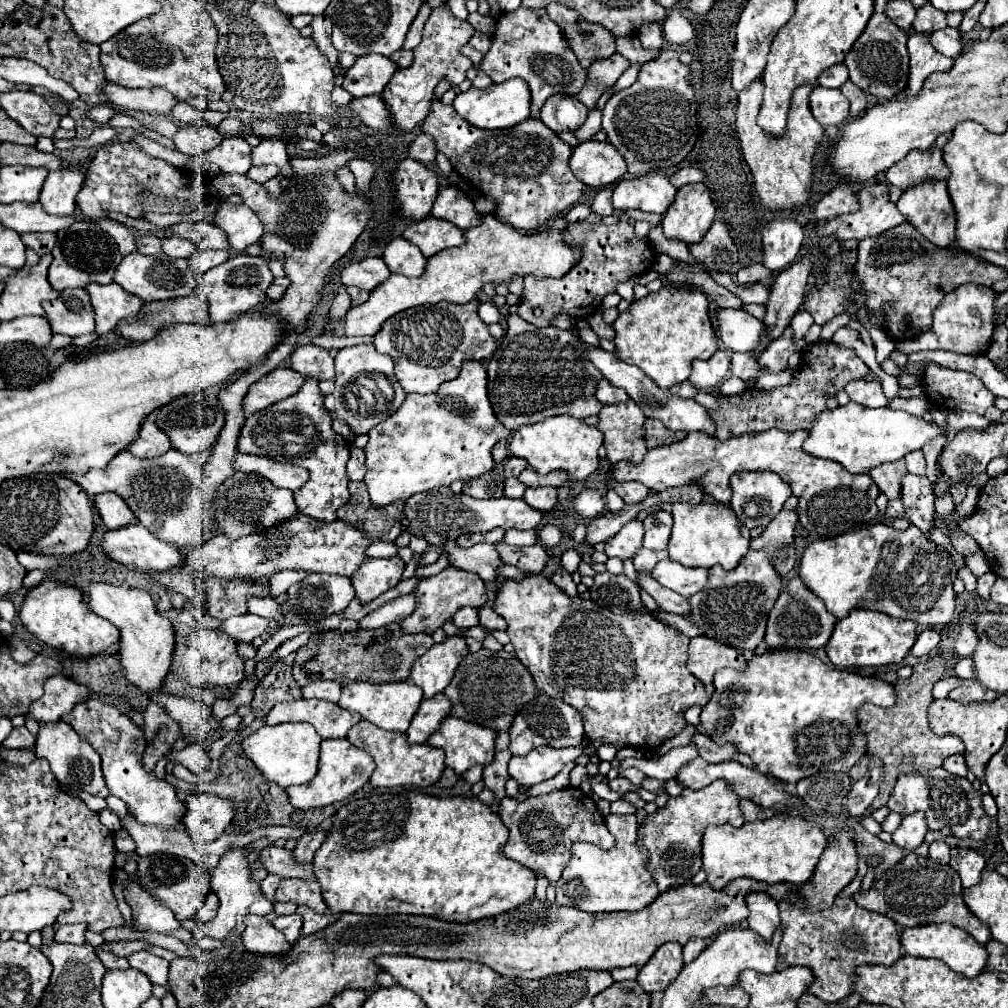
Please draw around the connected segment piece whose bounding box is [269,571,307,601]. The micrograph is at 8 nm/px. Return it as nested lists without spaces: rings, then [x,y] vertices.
[[[281,571],[281,573],[275,573],[271,579],[269,579],[269,593],[271,597],[277,601],[281,595],[285,595],[287,587],[293,585],[295,581],[301,581],[301,577],[307,575],[307,573],[301,573],[301,571]]]

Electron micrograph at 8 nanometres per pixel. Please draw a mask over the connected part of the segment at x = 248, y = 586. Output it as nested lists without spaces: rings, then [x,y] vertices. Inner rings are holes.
[[[207,577],[201,581],[203,589],[211,589],[205,597],[209,603],[209,615],[223,621],[233,615],[245,615],[247,613],[247,595],[267,595],[267,585],[255,585],[255,581],[249,579],[233,579],[233,581],[219,581],[213,577]]]

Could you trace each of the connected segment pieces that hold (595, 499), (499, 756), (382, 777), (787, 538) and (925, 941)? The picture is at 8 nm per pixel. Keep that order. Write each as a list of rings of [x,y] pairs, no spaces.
[[[585,489],[574,498],[573,508],[583,518],[593,518],[605,511],[606,504],[603,495],[597,490]]]
[[[499,751],[495,753],[493,761],[483,769],[483,781],[487,789],[491,789],[497,797],[497,803],[505,797],[505,783],[509,779],[507,775],[507,763],[511,759],[511,751]]]
[[[359,721],[349,733],[347,739],[367,751],[373,761],[375,761],[375,771],[371,775],[371,785],[373,787],[391,787],[391,785],[415,785],[415,787],[429,787],[439,781],[441,771],[445,769],[443,765],[443,751],[437,747],[431,747],[429,743],[417,743],[409,745],[405,741],[405,733],[395,733],[395,731],[383,731],[377,725],[369,721]]]
[[[781,509],[779,515],[763,529],[763,533],[751,541],[751,549],[763,549],[773,561],[773,567],[781,577],[785,577],[795,565],[793,533],[797,525],[797,513],[791,509]]]
[[[933,923],[933,925],[905,929],[901,935],[901,947],[911,957],[941,959],[955,973],[961,973],[967,977],[975,977],[977,973],[981,973],[985,969],[985,959],[987,959],[985,947],[979,945],[977,941],[973,941],[973,937],[967,931],[963,931],[955,925],[949,925],[949,923]]]

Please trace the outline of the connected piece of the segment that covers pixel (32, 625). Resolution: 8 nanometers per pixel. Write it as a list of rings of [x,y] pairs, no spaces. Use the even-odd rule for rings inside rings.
[[[47,581],[33,587],[23,601],[19,617],[29,633],[33,633],[37,639],[41,639],[47,645],[65,651],[67,655],[75,657],[99,655],[119,643],[119,629],[111,621],[89,611],[85,595],[71,585],[59,585],[55,581]]]

